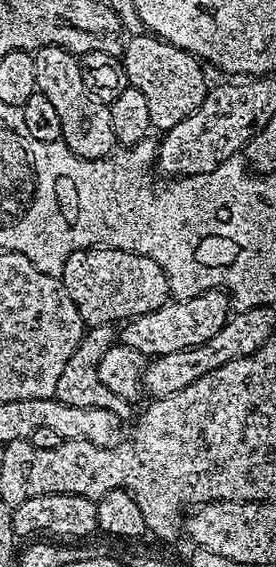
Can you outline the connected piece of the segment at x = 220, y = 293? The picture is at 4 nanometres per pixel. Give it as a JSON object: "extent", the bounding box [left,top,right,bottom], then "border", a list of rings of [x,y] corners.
{"extent":[117,290,232,358],"border":[[[223,290],[202,292],[188,300],[172,299],[149,314],[141,314],[126,321],[118,329],[120,332],[117,340],[118,343],[129,346],[129,350],[137,350],[145,358],[177,354],[177,350],[189,350],[209,342],[209,338],[213,338],[213,334],[217,334],[217,330],[225,326],[232,308],[228,293]]]}

